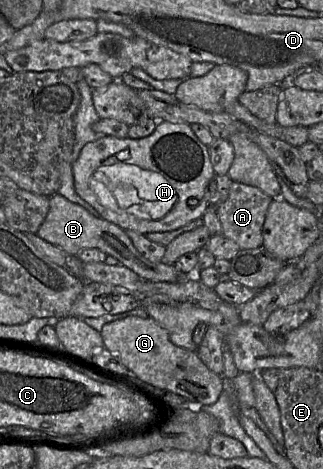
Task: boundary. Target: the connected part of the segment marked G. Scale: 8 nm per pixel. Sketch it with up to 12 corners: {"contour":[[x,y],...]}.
{"contour":[[152,318],[105,324],[104,348],[141,382],[202,406],[225,389]]}

